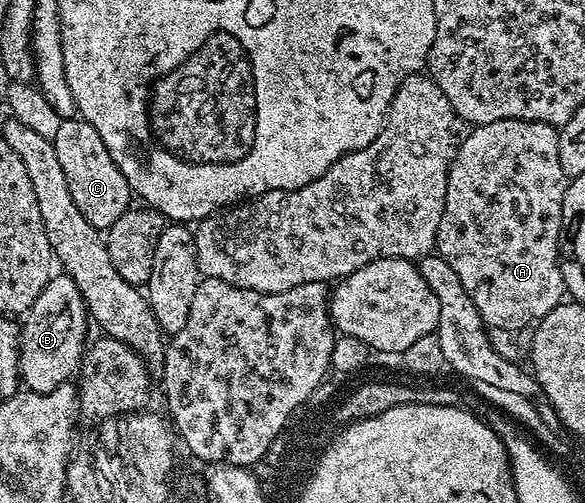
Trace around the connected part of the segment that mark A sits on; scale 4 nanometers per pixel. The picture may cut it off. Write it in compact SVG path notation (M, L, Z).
M502 119L492 123L481 123L470 128L471 131L463 140L458 140L447 168L447 188L445 189L445 207L441 223L435 238L435 251L445 261L449 261L453 273L457 273L457 281L471 294L473 305L488 328L496 327L516 333L523 327L538 324L539 320L553 310L558 303L564 302L563 268L559 262L559 249L563 234L563 198L567 192L569 176L561 169L561 153L559 152L559 133L541 121L525 121L524 119Z

